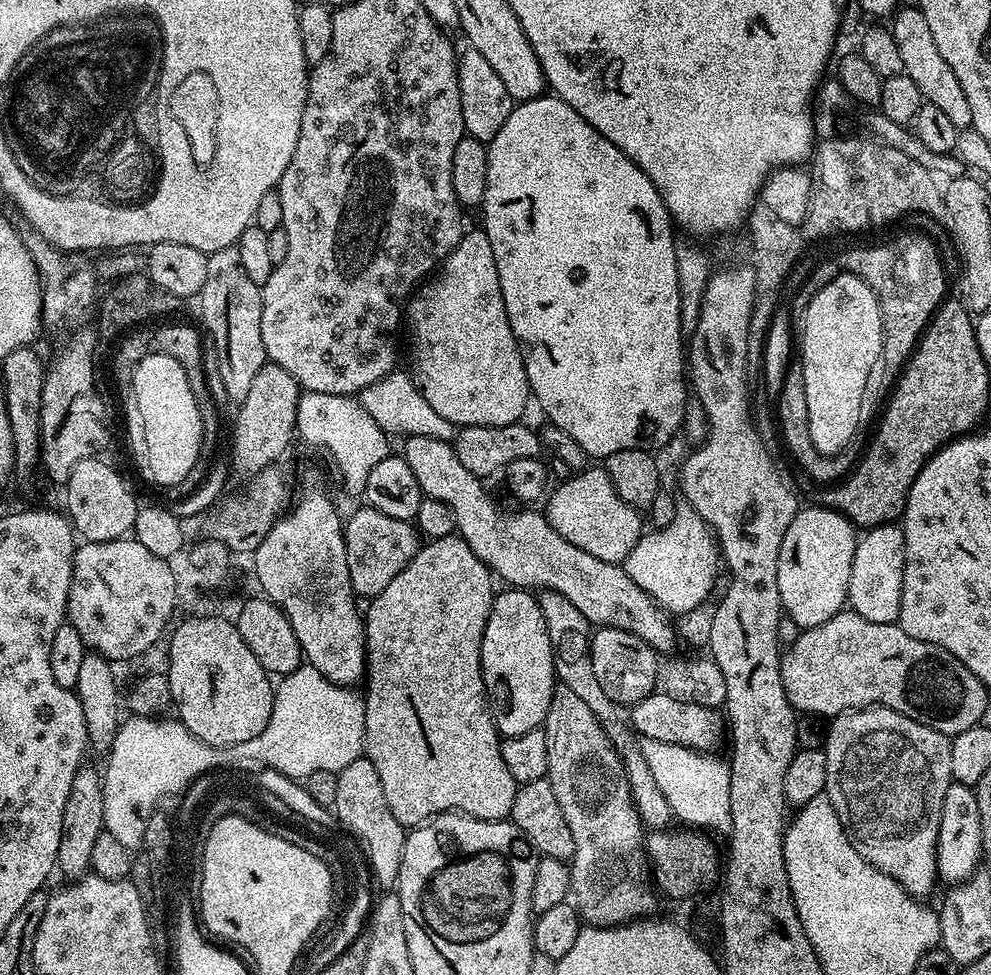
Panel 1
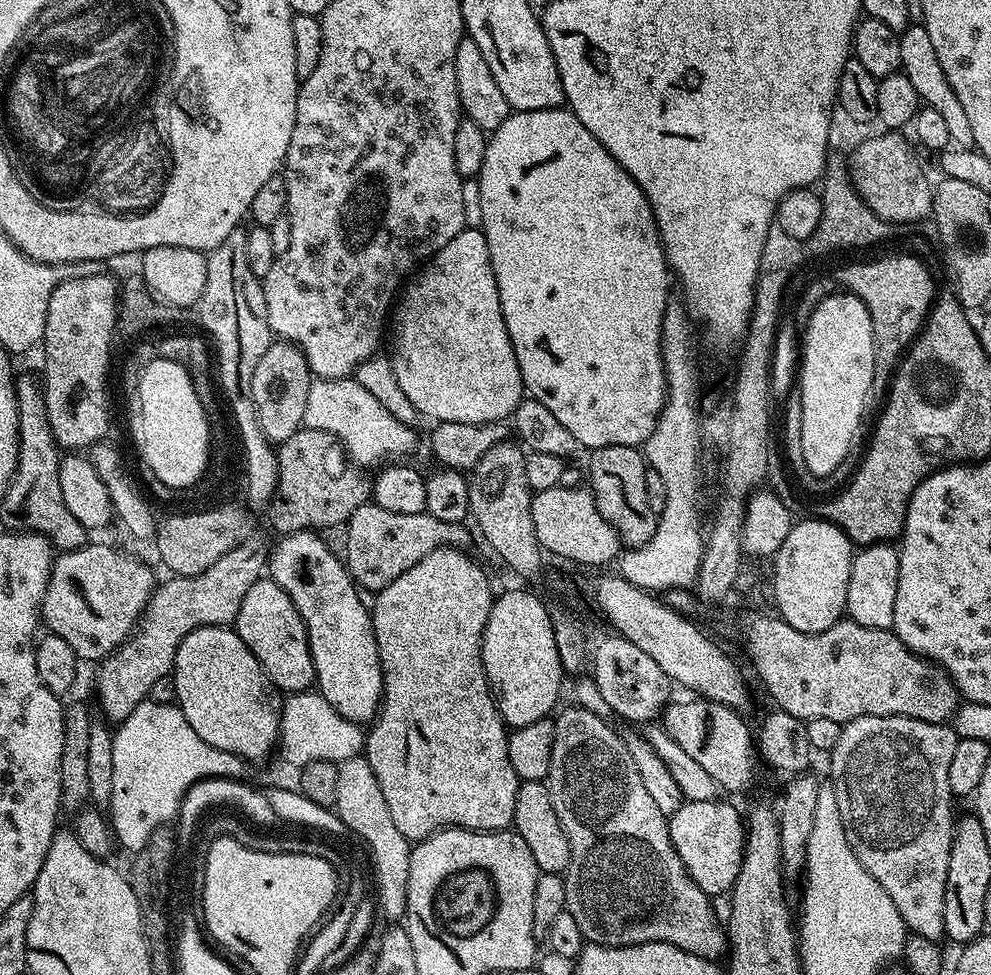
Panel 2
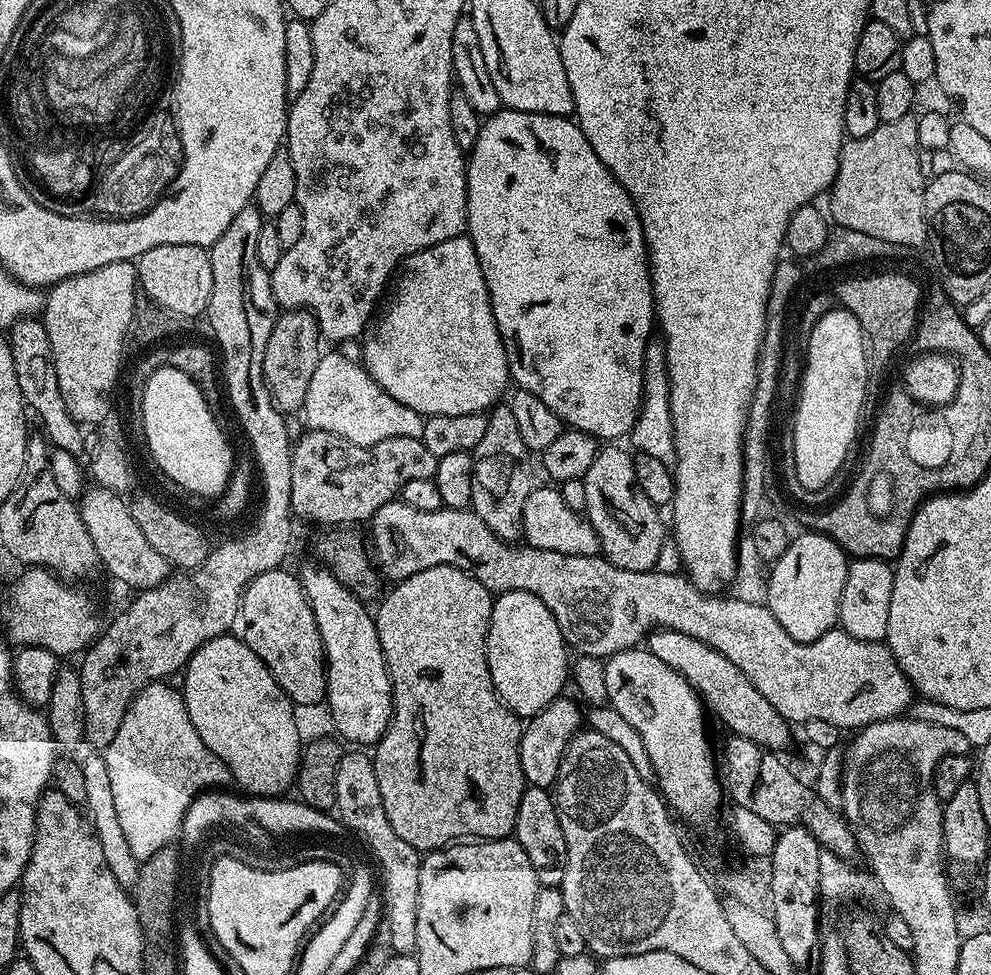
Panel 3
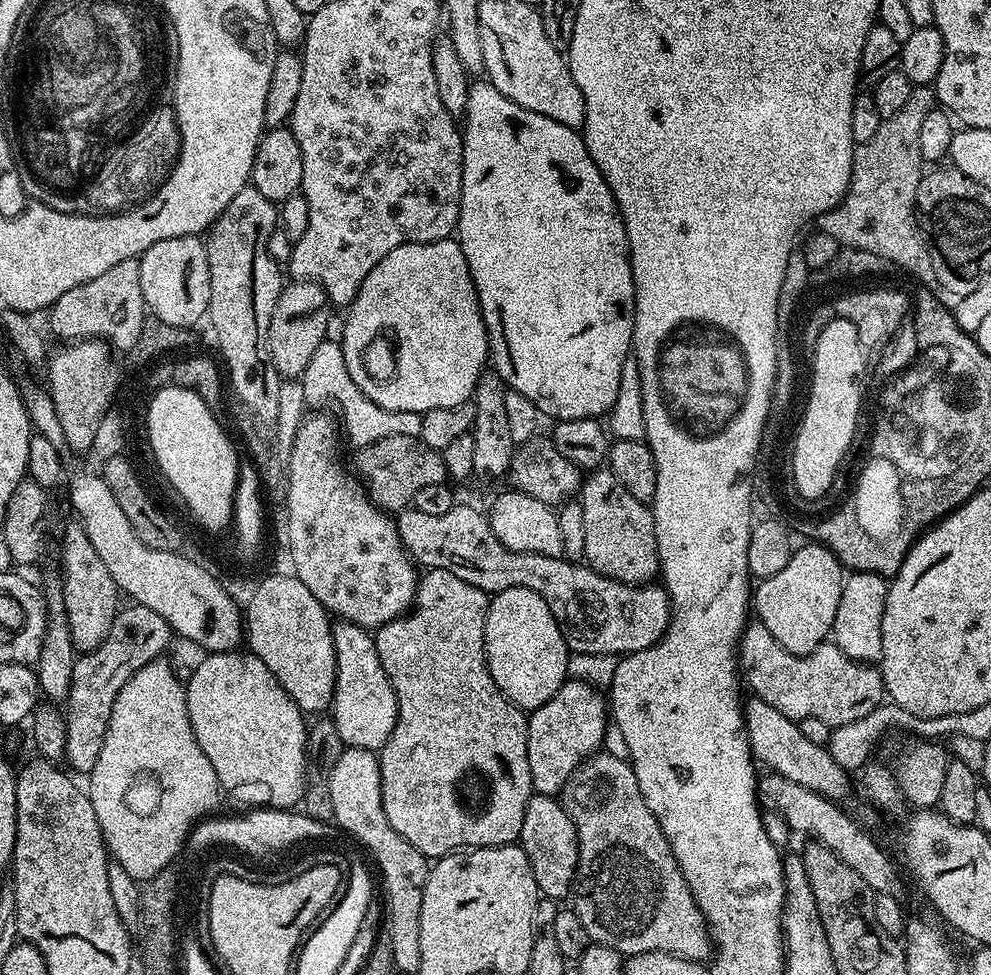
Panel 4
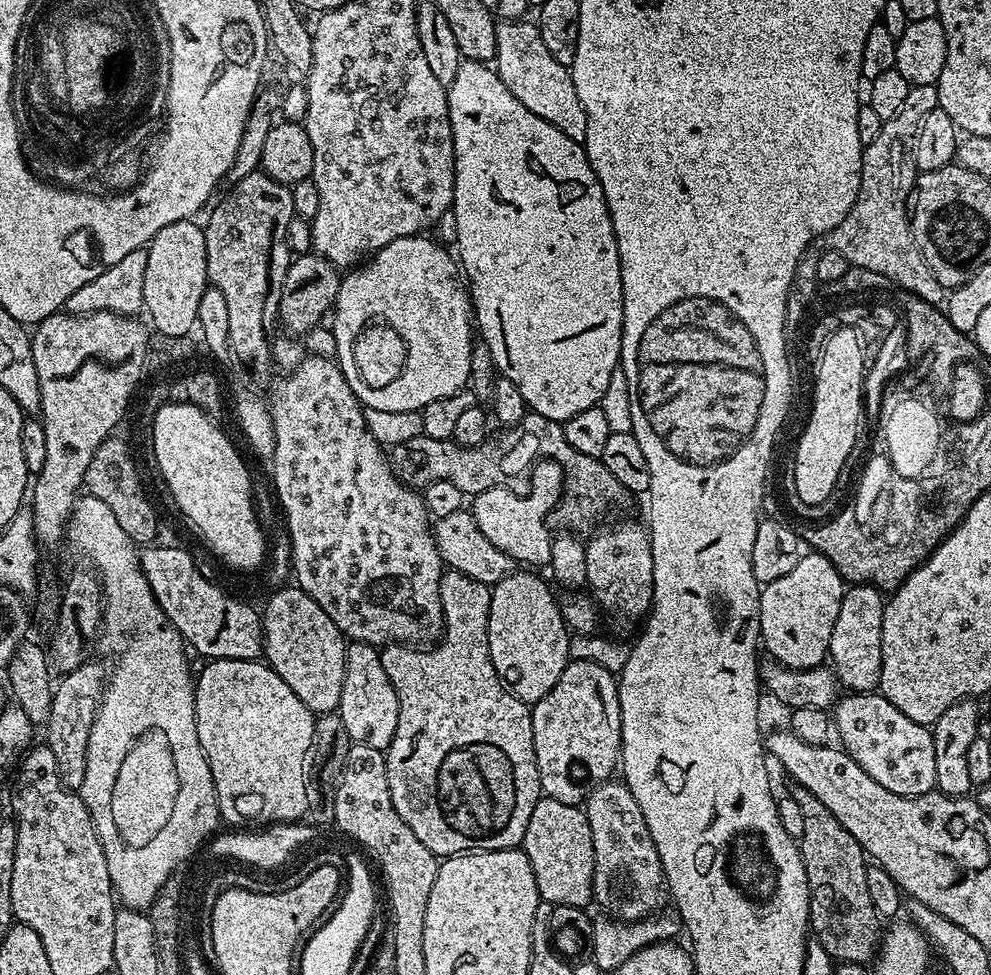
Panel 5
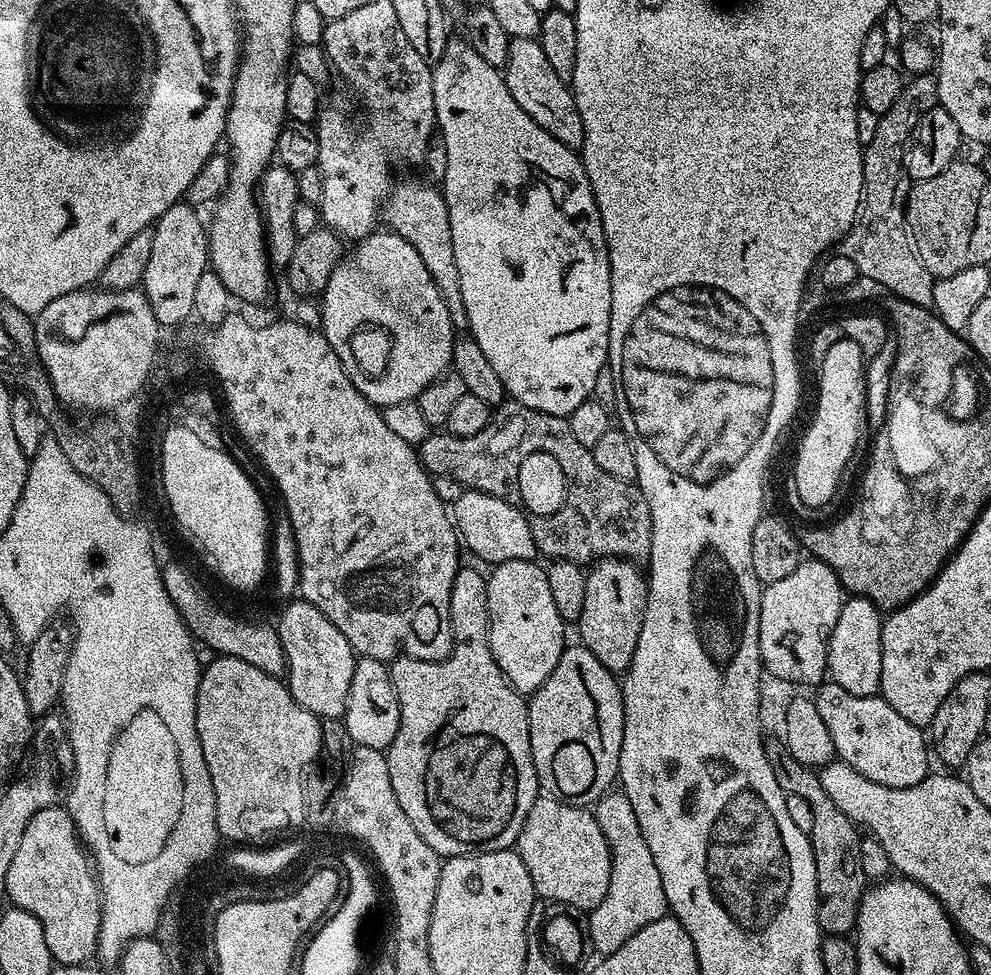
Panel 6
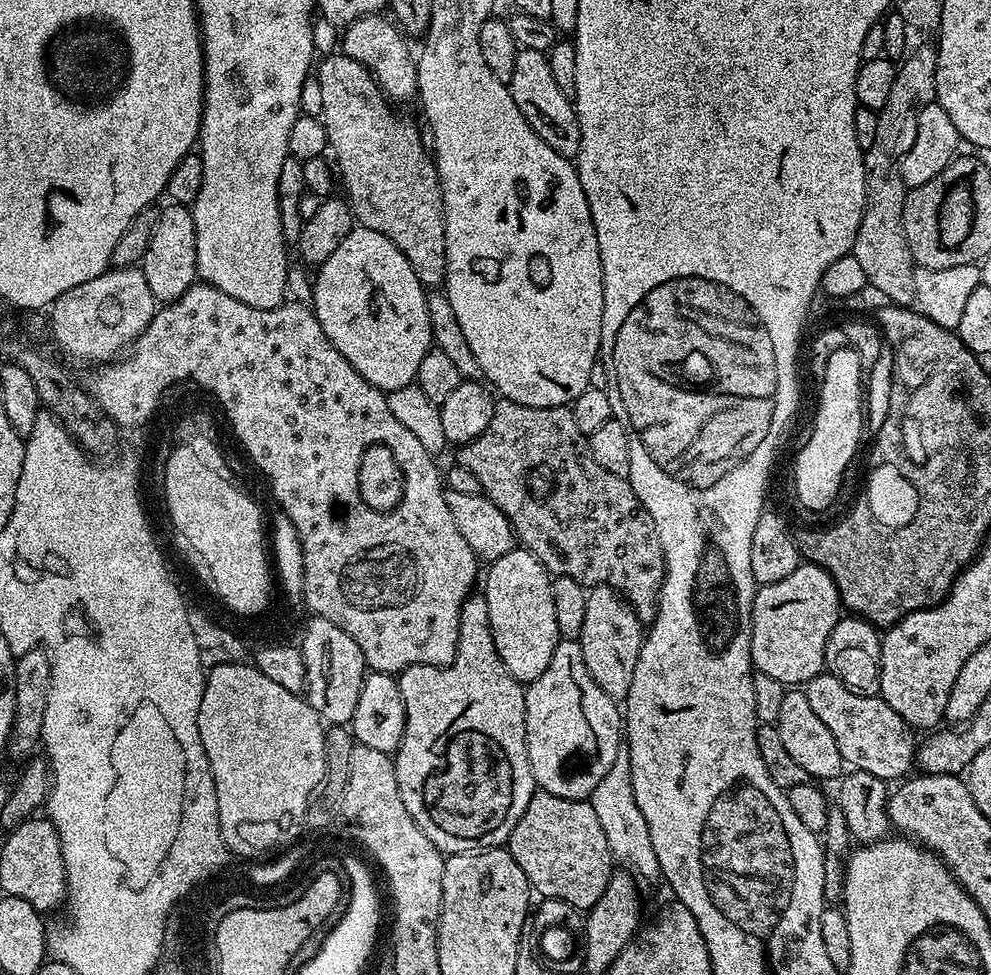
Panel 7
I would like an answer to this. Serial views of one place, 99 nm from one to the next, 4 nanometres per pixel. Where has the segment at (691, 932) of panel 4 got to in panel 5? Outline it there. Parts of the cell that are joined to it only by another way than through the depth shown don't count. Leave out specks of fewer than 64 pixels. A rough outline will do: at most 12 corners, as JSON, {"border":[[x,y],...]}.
{"border":[[634,794],[583,809],[595,903],[625,922],[660,904],[664,867]]}

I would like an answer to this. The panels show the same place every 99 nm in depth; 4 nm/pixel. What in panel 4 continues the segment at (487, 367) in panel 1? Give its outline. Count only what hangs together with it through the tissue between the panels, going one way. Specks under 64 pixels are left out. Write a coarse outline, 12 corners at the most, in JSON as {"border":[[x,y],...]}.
{"border":[[459,240],[390,250],[347,305],[386,410],[473,399],[488,331]]}

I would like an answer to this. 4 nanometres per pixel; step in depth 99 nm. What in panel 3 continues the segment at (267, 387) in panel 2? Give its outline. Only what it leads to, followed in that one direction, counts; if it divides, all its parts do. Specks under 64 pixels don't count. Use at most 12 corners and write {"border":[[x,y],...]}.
{"border":[[284,310],[262,358],[278,411],[299,413],[322,355],[311,312]]}

